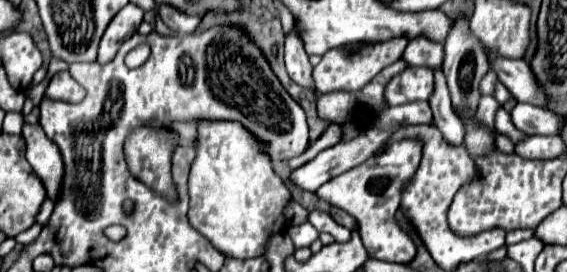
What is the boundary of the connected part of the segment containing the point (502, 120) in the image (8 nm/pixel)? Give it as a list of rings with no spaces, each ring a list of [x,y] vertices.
[[[500,107],[500,109],[496,111],[496,129],[498,129],[502,135],[508,135],[514,143],[524,137],[524,133],[518,131],[518,129],[512,125],[510,115],[508,115],[508,111],[506,111],[504,107]]]

